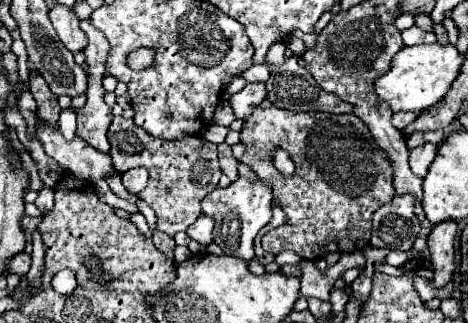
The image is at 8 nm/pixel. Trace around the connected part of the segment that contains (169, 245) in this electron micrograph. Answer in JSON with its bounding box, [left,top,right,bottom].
[152,230,174,260]

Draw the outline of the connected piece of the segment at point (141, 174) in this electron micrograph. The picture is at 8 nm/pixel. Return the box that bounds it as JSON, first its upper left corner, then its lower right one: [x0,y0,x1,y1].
[122,168,148,194]

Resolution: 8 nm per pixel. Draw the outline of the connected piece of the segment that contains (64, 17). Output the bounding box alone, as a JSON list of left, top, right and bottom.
[50,4,88,52]

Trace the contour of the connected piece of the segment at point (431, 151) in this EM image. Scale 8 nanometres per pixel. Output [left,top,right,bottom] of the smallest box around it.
[410,144,438,178]

